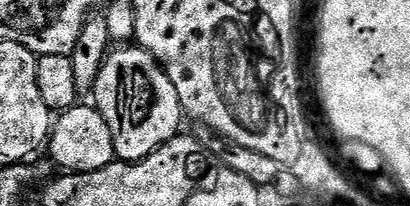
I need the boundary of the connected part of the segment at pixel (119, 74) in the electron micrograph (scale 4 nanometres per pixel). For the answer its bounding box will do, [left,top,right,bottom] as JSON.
[94,46,181,161]

